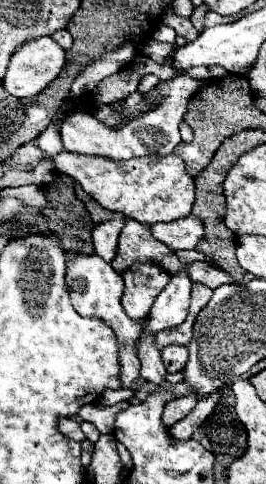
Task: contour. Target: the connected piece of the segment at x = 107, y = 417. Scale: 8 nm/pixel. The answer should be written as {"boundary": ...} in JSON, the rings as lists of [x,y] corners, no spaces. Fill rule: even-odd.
{"boundary":[[[120,402],[120,404],[114,404],[114,406],[102,406],[102,404],[86,404],[78,416],[92,422],[102,434],[110,434],[114,430],[114,416],[126,408],[128,402]]]}

